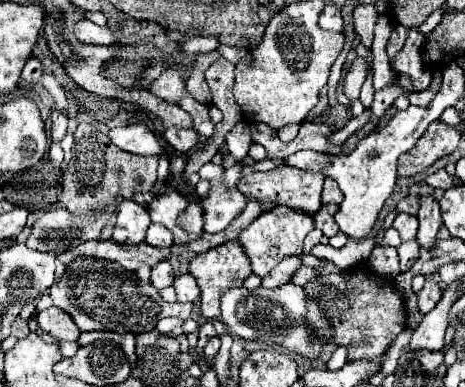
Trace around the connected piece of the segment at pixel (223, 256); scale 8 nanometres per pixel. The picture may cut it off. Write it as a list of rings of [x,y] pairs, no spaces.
[[[232,240],[232,242],[226,242],[222,246],[216,246],[204,254],[198,254],[190,260],[190,274],[198,280],[198,286],[202,288],[202,316],[206,318],[218,318],[218,308],[220,308],[220,296],[222,292],[226,292],[228,288],[234,288],[234,286],[244,286],[244,280],[252,274],[252,268],[250,268],[250,260],[248,256],[244,254],[242,246]]]

